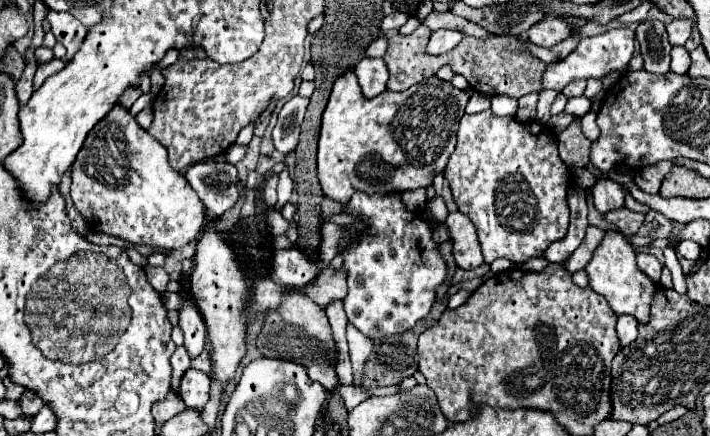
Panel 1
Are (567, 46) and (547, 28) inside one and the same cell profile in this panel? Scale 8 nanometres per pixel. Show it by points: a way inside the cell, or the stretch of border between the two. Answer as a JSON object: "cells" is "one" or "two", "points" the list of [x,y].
{"cells":"two","points":[[526,37],[534,45],[550,48],[574,33]]}

